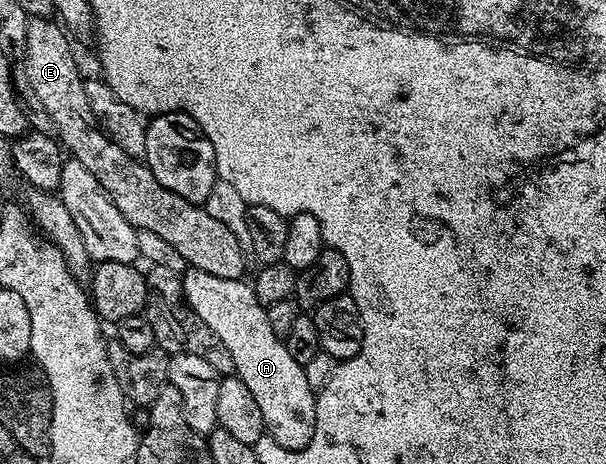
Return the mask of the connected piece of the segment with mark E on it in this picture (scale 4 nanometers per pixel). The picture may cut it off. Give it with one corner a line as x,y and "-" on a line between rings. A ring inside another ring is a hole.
49,16
30,18
27,22
27,46
23,53
25,65
21,72
19,68
20,79
21,76
25,79
26,90
37,99
38,106
53,123
52,131
62,149
72,159
87,166
95,182
103,186
111,202
119,206
119,214
123,214
123,218
127,218
133,228
164,238
171,247
179,250
179,254
183,254
189,268
215,274
215,278
242,279
246,275
247,258
243,250
239,250
235,234
231,234
223,222
211,218
202,205
187,202
187,198
179,198
179,194
171,194
171,190
160,184
159,178
151,174
145,163
128,156
111,137
101,131
91,114
85,89
86,77
81,76
77,69
69,39
70,33
56,19

